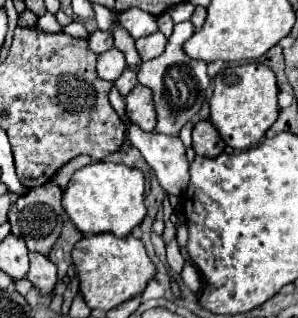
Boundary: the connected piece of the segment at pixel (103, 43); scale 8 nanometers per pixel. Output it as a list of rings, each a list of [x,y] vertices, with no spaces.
[[[94,31],[94,33],[90,35],[90,39],[88,39],[88,45],[90,45],[90,49],[92,49],[96,55],[100,55],[100,53],[104,53],[104,51],[108,51],[108,49],[114,47],[114,37],[112,37],[112,33]]]

